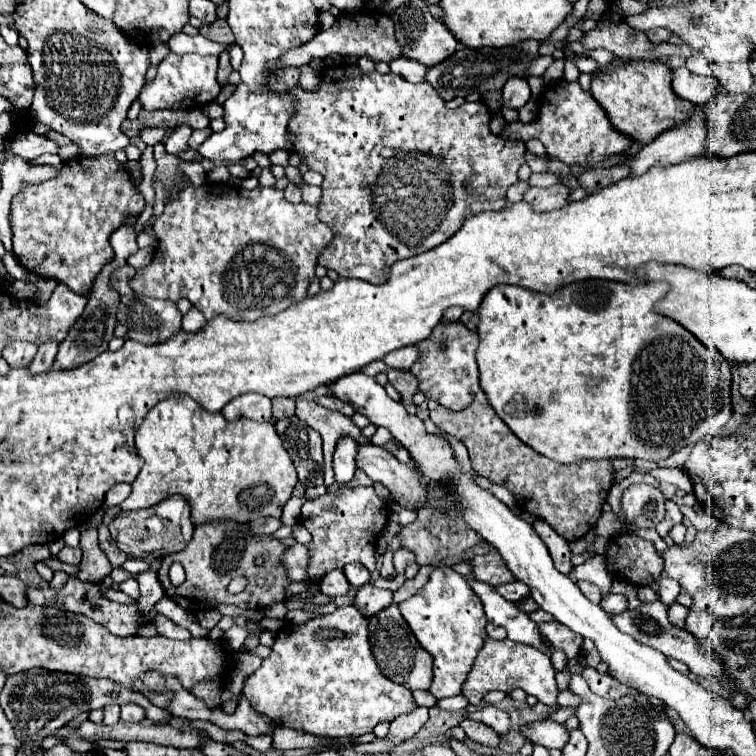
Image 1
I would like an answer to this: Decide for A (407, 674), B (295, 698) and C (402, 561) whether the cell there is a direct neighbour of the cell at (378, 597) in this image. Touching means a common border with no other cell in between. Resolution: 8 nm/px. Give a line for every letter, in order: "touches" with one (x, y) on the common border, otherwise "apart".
A: touches (380, 610)
B: touches (360, 611)
C: apart

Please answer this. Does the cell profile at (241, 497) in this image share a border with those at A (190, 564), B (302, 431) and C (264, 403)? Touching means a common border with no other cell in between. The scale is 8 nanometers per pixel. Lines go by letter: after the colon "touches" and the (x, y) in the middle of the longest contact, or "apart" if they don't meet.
A: touches (224, 519)
B: touches (286, 450)
C: touches (244, 417)

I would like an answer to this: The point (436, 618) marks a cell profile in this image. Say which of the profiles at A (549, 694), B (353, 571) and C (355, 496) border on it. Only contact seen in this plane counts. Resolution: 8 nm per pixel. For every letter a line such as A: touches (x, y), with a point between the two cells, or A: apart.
A: touches (472, 665)
B: apart
C: apart

